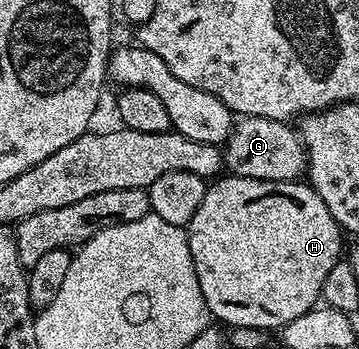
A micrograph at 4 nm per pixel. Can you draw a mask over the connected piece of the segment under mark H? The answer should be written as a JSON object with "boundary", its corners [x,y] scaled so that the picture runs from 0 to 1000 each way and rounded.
{"boundary":[[[624,499],[599,521],[579,527],[579,553],[563,567],[563,590],[552,590],[552,602],[540,602],[540,625],[518,645],[524,670],[524,702],[529,705],[529,739],[540,751],[540,774],[552,785],[552,819],[563,819],[563,854],[574,854],[574,877],[582,897],[593,908],[602,905],[616,917],[616,931],[632,934],[638,943],[657,937],[719,937],[738,946],[783,946],[797,937],[802,926],[819,923],[825,911],[838,911],[841,903],[883,880],[886,862],[894,857],[891,834],[897,831],[897,808],[908,808],[908,785],[919,785],[919,774],[930,774],[930,762],[953,742],[953,711],[947,722],[947,676],[953,679],[953,656],[936,639],[933,625],[919,613],[919,602],[908,602],[908,579],[897,579],[897,567],[886,567],[886,556],[872,539],[847,521],[816,521],[811,516],[710,516],[708,510],[674,510],[671,504],[652,504],[643,499]]]}

